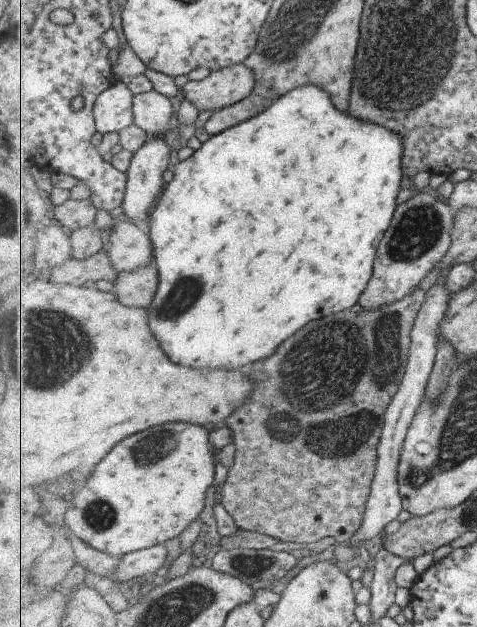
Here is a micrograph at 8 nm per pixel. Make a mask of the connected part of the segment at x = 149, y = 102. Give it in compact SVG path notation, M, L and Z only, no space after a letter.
M154 88L134 97L136 124L146 129L153 137L165 136L171 129L173 109L175 109L173 101Z

